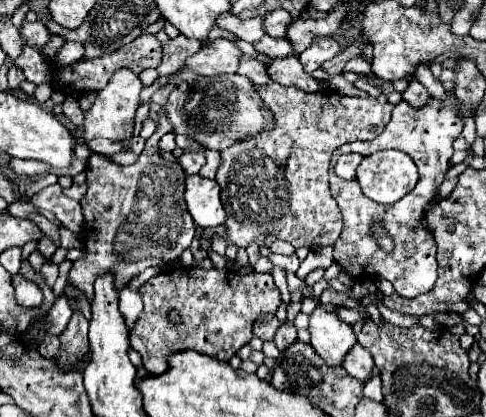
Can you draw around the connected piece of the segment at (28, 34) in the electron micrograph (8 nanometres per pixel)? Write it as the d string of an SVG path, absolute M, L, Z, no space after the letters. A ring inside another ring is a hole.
M24 22L24 26L20 28L20 34L26 38L26 44L34 48L42 48L52 38L52 32L44 26L44 22L34 22L34 24Z

